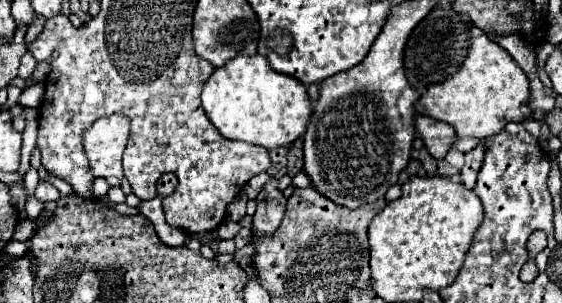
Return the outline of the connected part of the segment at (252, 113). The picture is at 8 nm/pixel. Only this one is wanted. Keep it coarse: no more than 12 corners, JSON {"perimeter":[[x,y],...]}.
{"perimeter":[[262,55],[204,83],[222,137],[290,147],[312,113],[306,87]]}

